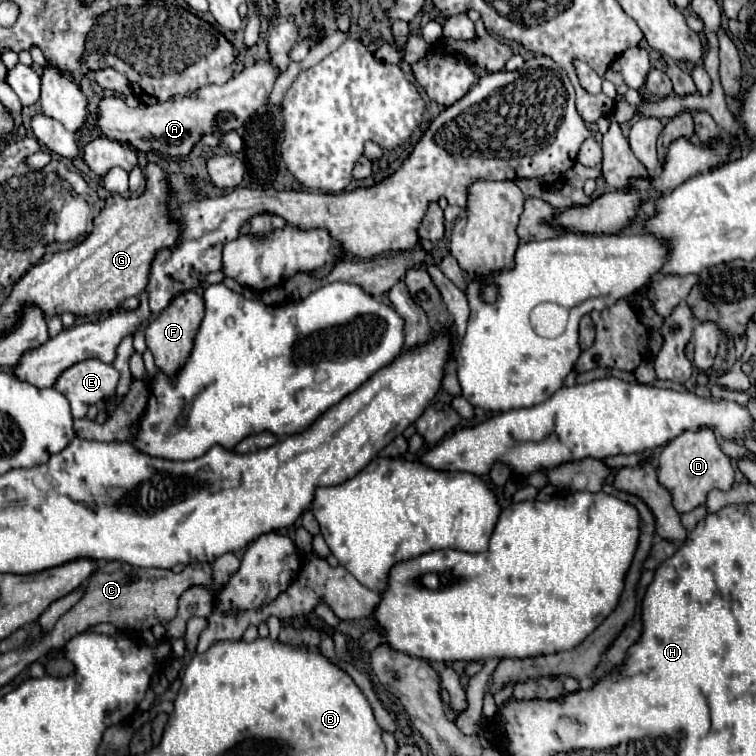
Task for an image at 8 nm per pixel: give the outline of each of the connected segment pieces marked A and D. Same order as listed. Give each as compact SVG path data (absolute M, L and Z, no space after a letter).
M256 62L250 68L244 68L238 76L228 80L222 86L208 84L206 88L198 88L194 96L172 96L166 102L158 104L140 104L138 108L128 108L122 98L108 96L100 102L100 120L98 128L112 140L122 144L130 144L136 152L156 152L172 158L186 158L196 142L204 134L226 134L230 130L238 130L244 122L266 104L278 70L268 62Z
M702 430L700 434L694 436L694 440L688 436L672 442L672 452L668 450L664 454L662 450L658 476L660 476L660 484L672 492L674 508L678 510L678 514L686 514L696 506L702 506L710 490L714 488L730 490L734 482L734 468L732 468L732 460L720 450L714 432Z

